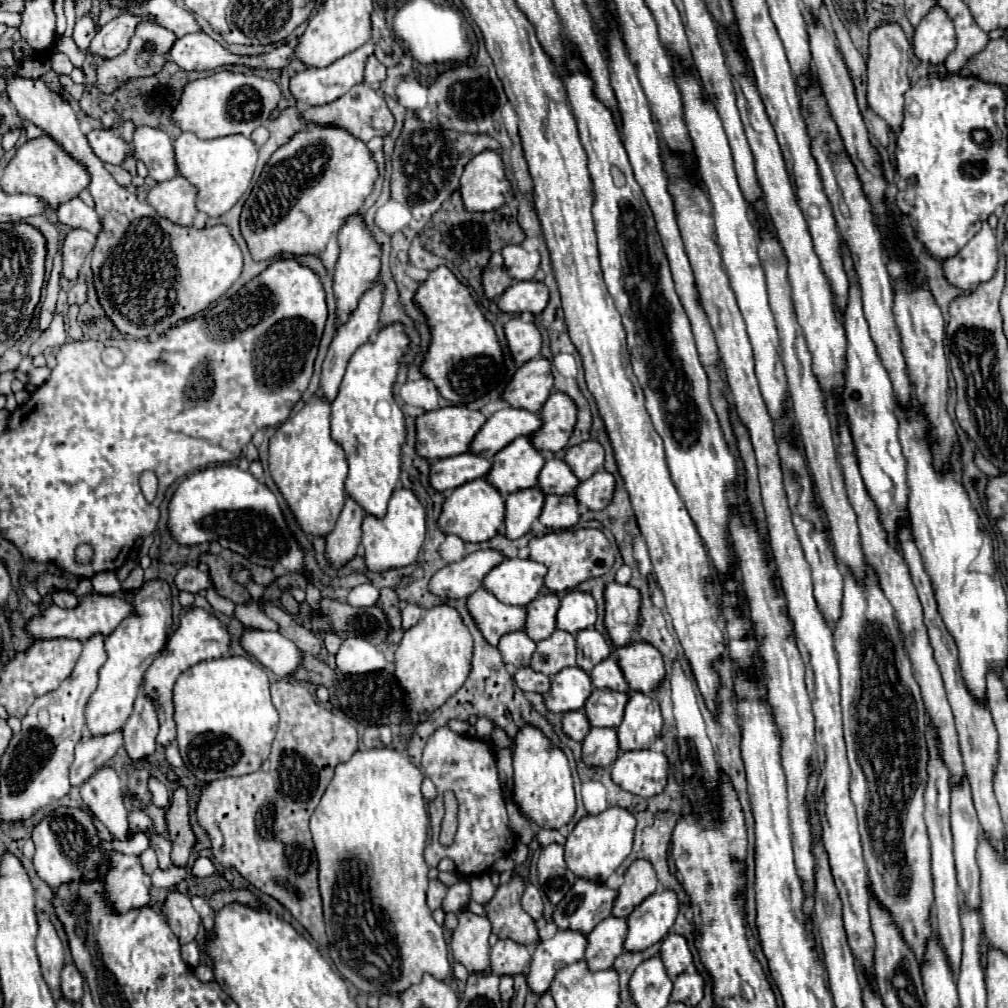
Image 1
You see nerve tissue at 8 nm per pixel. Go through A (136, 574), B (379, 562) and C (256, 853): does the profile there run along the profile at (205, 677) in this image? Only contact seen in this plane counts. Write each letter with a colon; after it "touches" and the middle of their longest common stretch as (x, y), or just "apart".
A: apart
B: apart
C: touches (271, 743)

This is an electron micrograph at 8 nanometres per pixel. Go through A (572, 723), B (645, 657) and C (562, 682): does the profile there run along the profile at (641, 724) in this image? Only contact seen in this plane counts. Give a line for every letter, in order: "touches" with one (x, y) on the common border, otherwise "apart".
A: apart
B: touches (641, 691)
C: apart

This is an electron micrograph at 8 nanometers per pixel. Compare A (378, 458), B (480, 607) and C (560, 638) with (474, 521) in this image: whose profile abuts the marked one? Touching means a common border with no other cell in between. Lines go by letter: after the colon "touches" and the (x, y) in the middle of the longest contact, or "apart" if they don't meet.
A: apart
B: apart
C: apart

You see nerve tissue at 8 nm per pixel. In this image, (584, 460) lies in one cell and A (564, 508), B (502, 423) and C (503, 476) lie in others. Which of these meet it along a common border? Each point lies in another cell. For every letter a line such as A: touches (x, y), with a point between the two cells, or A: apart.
A: apart
B: apart
C: apart

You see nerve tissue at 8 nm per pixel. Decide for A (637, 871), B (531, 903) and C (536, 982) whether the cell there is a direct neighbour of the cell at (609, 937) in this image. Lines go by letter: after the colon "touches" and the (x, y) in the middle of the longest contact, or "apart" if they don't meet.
A: touches (618, 917)
B: apart
C: touches (585, 947)

